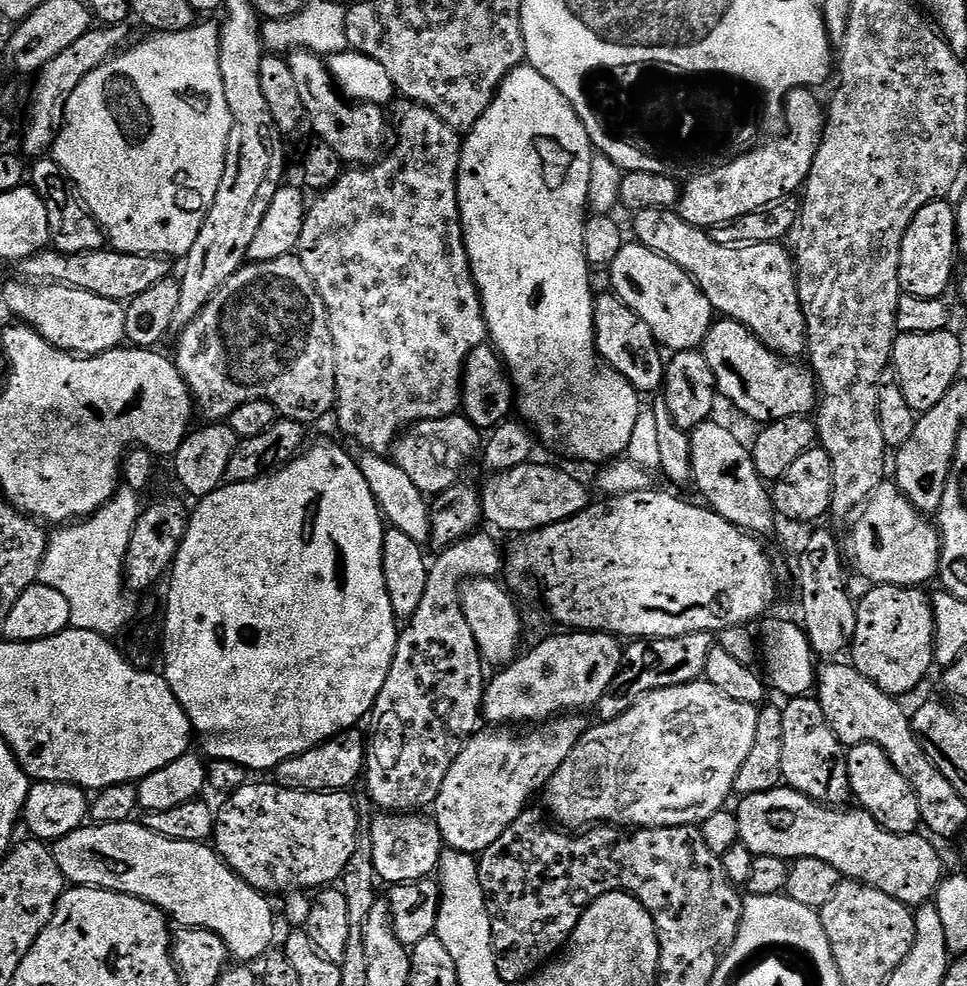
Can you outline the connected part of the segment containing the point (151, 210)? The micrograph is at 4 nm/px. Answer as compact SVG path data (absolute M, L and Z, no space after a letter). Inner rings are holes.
M215 23L202 24L199 25L200 32L161 32L153 35L153 40L144 40L133 48L125 47L117 51L103 64L99 64L93 72L86 74L86 78L78 82L78 90L70 94L70 102L66 102L64 125L60 127L60 132L56 136L54 159L64 175L72 181L89 214L102 226L107 243L115 251L165 258L187 256L190 246L194 246L194 241L202 230L202 222L206 222L206 214L214 202L214 194L218 194L232 129L232 115L230 106L226 106L226 89L222 86L222 70L218 63L218 28Z

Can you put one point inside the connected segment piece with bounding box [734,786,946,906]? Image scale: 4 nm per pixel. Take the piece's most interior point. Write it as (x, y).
(782, 823)

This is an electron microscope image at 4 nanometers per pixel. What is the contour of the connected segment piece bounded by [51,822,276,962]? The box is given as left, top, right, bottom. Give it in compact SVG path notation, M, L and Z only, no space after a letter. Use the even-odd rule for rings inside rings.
M129 822L126 824L92 824L91 826L79 828L70 833L66 838L55 841L51 845L51 849L54 858L58 862L58 866L62 870L65 881L71 882L76 886L83 885L85 888L107 888L110 892L121 892L127 896L137 896L146 902L150 902L155 908L162 909L177 925L186 928L205 928L211 932L216 932L226 942L229 953L235 959L236 956L240 959L237 961L252 962L248 960L256 959L256 961L259 961L273 947L272 939L276 936L276 920L272 917L272 904L268 901L271 899L265 893L259 892L257 888L249 886L237 872L232 872L228 863L216 853L215 847L209 846L207 843L174 842L170 838L162 838L158 834L154 834L149 828L144 827L143 823Z

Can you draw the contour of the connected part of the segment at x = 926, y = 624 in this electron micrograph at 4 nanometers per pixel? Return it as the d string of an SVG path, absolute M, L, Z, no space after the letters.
M877 584L867 589L869 592L864 597L859 597L856 606L856 625L854 626L854 638L850 645L850 663L852 667L859 670L863 676L870 678L870 682L874 682L874 686L878 686L886 694L897 698L904 698L907 692L912 692L924 679L928 676L928 671L933 671L934 661L934 614L932 613L932 601L929 593L923 587L919 588L903 588L902 586L894 586L893 584Z

